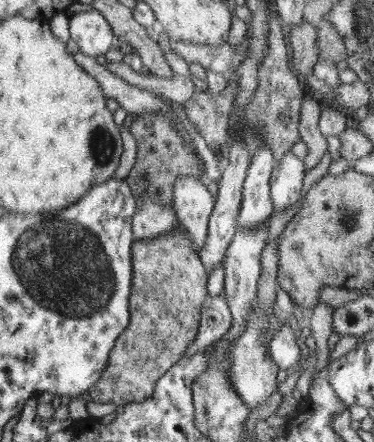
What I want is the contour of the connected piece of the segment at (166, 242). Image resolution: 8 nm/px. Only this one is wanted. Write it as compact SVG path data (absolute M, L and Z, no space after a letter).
M176 229L158 235L152 240L133 241L132 245L132 284L129 298L131 322L117 338L109 354L109 363L89 390L94 402L113 402L115 405L129 402L142 403L153 395L159 378L183 358L187 347L194 342L201 321L201 308L208 296L208 272L191 245L185 229Z

